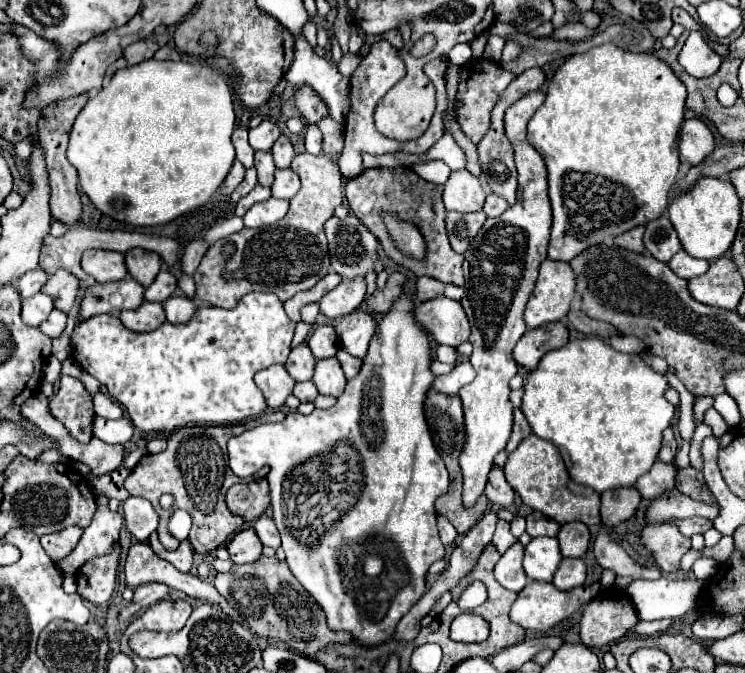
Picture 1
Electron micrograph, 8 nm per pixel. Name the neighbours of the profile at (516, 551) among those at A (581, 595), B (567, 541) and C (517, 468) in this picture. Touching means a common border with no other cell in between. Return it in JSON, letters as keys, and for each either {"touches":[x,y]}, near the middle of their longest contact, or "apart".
{"A":{"touches":[523,587]},"B":"apart","C":"apart"}

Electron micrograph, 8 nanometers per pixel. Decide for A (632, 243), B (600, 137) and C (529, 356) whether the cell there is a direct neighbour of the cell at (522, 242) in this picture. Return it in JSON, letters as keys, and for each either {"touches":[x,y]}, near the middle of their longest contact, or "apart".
{"A":"apart","B":{"touches":[546,172]},"C":{"touches":[514,346]}}

